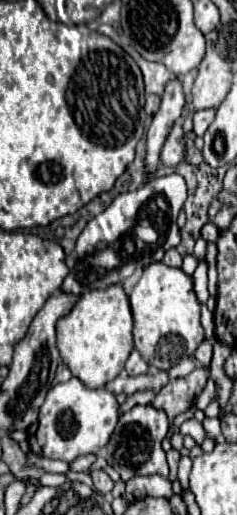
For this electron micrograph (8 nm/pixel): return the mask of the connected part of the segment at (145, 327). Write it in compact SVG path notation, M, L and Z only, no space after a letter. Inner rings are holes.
M164 263L148 265L130 293L130 305L134 315L134 343L148 365L168 371L180 363L182 357L194 355L204 331L200 325L200 305L194 295L192 277L182 269Z

